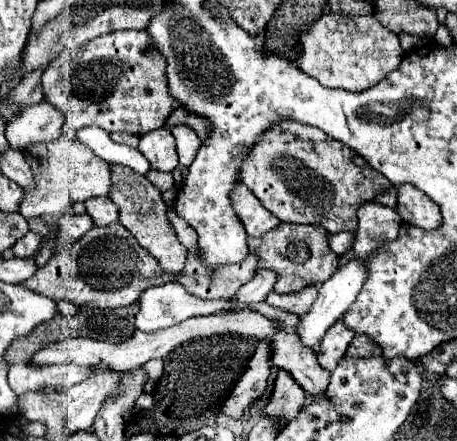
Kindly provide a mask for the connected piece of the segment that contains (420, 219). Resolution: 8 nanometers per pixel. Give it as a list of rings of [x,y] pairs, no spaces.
[[[413,184],[397,186],[397,214],[403,222],[419,228],[437,228],[441,224],[439,206]]]

